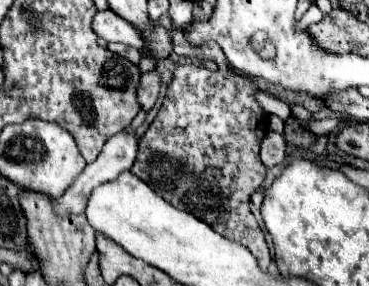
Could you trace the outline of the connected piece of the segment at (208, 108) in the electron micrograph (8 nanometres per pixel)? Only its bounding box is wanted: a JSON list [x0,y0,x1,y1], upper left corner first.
[130,65,270,269]

